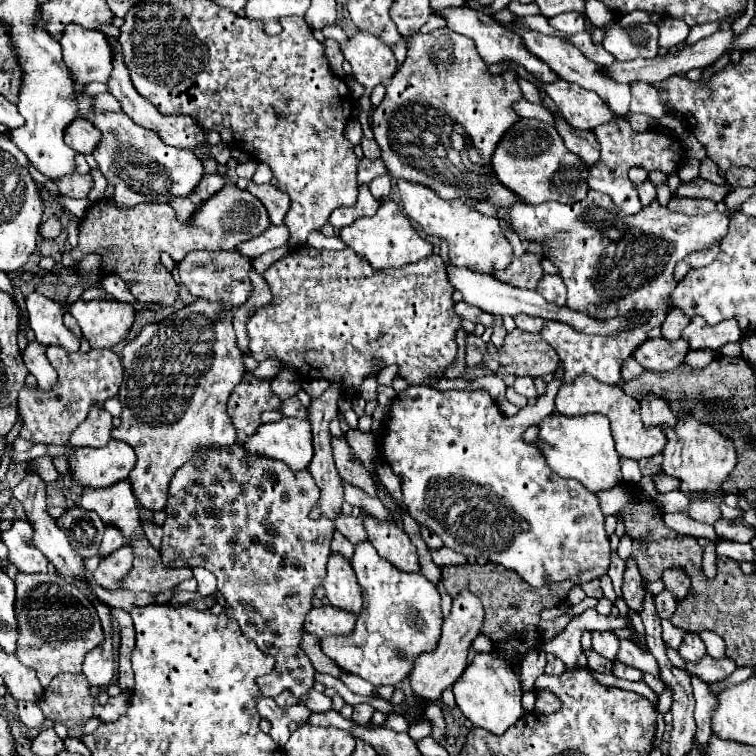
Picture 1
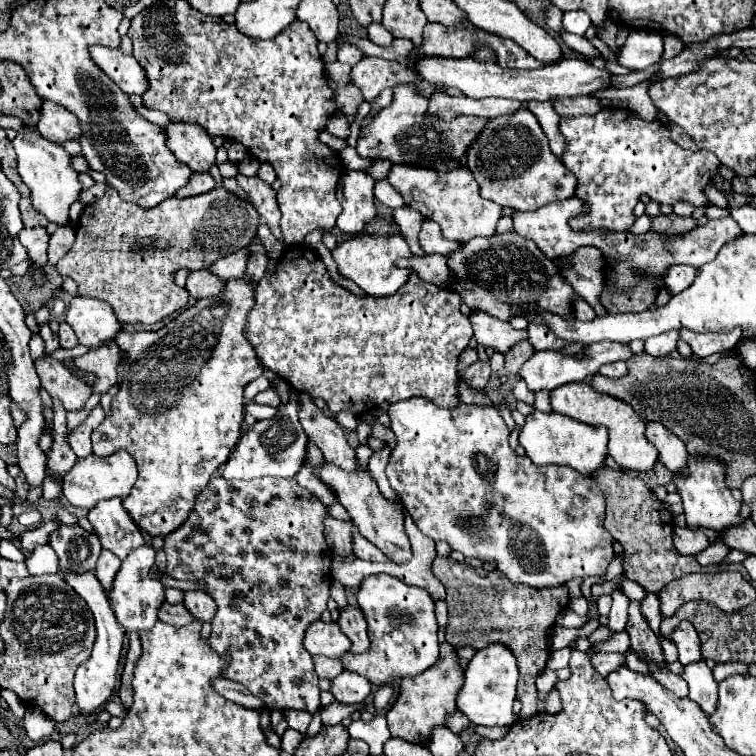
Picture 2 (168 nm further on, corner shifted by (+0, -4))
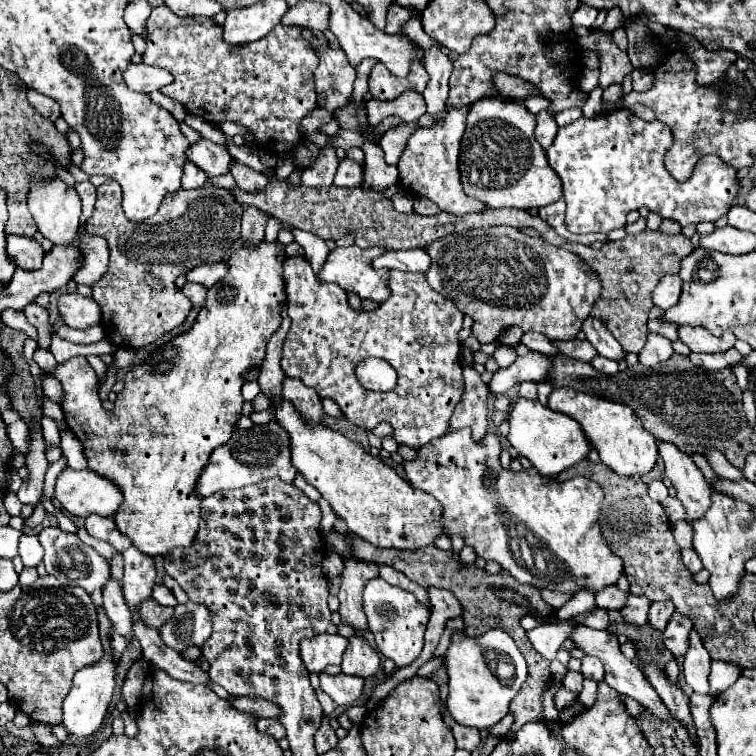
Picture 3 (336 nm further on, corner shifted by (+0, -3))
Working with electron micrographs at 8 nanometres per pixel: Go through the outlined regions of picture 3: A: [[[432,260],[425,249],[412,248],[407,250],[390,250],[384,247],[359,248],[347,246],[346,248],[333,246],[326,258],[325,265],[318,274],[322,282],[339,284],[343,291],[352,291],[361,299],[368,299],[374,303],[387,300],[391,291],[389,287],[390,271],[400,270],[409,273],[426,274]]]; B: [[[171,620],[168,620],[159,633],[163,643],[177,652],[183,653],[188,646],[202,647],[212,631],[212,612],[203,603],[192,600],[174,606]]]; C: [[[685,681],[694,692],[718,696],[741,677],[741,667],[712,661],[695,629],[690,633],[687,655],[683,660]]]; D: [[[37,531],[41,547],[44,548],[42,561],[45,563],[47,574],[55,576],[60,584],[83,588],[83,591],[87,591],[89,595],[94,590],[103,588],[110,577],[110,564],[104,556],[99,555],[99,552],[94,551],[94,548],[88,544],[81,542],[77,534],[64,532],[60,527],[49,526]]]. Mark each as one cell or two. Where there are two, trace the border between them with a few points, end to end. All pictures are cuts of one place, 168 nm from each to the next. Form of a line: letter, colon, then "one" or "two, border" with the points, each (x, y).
A: two, border (388, 251), (375, 257), (371, 264), (376, 268), (388, 268), (390, 270)
B: one
C: two, border (712, 661), (709, 665), (708, 677), (710, 694)
D: one

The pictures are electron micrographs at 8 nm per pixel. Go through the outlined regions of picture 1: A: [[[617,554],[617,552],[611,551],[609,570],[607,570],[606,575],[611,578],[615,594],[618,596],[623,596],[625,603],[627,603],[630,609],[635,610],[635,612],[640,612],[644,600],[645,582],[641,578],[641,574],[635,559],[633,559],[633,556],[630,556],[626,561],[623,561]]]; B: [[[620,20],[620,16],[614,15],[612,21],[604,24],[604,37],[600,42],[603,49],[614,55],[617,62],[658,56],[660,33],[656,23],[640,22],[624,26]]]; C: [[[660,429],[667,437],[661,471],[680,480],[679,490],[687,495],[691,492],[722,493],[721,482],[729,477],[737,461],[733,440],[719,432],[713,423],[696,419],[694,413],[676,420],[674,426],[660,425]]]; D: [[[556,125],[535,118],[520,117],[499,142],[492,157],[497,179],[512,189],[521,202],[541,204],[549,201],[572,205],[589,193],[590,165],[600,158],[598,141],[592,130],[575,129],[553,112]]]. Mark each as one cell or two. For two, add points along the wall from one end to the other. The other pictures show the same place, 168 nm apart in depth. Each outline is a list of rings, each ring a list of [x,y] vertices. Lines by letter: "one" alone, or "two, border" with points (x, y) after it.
A: two, border (625, 561), (621, 584), (622, 595)
B: one
C: one
D: two, border (555, 126), (563, 142), (589, 165)

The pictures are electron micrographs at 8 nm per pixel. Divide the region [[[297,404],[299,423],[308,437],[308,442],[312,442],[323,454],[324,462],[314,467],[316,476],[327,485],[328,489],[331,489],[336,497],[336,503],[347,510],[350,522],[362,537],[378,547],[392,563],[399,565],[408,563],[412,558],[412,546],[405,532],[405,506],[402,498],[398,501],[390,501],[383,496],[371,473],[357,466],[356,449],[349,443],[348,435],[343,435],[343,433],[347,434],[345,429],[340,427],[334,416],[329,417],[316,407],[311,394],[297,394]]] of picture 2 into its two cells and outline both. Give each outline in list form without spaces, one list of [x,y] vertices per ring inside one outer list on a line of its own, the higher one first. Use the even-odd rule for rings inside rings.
[[[309,393],[297,394],[297,404],[299,423],[308,437],[308,442],[320,449],[324,461],[331,462],[349,473],[356,470],[356,449],[349,443],[348,435],[343,435],[347,433],[334,416],[329,417],[316,407],[313,396]]]
[[[324,461],[315,465],[314,471],[319,480],[327,485],[328,489],[331,489],[332,494],[336,497],[336,503],[341,504],[347,510],[350,522],[362,537],[378,547],[392,563],[401,565],[409,562],[412,558],[412,546],[409,536],[405,532],[405,506],[403,506],[402,498],[398,501],[387,500],[379,490],[371,473],[359,466],[349,473],[331,462]]]

